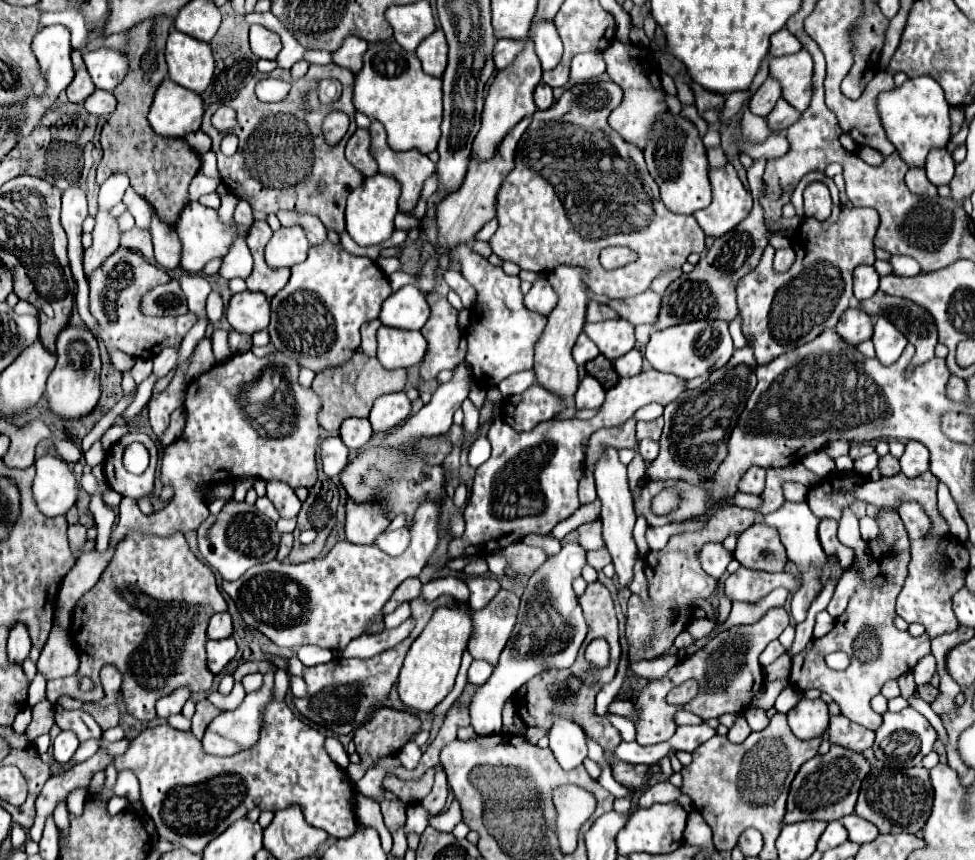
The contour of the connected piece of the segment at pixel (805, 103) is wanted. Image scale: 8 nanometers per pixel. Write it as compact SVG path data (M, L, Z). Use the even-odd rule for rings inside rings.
M805 49L785 57L773 57L769 63L769 75L779 81L781 97L791 103L791 107L797 111L809 107L813 59Z

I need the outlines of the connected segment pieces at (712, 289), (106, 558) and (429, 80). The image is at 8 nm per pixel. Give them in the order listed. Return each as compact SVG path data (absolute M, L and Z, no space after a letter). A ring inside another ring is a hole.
M765 157L753 159L753 165L747 169L747 179L751 187L751 195L755 199L755 205L749 213L749 217L739 223L731 233L725 233L723 237L715 239L711 249L707 249L705 255L701 255L699 263L691 273L683 273L679 279L675 279L663 293L663 305L659 309L659 321L655 321L655 329L673 327L679 323L699 321L699 319L725 319L731 321L737 315L737 301L735 301L735 285L737 281L747 275L753 267L757 267L759 257L763 249L769 243L771 231L765 227L763 221L763 209L759 205L759 195L763 193L763 169L765 169Z
M251 351L245 353L235 353L231 355L227 361L221 361L217 365L213 365L207 373L203 373L201 377L197 377L195 381L191 381L187 385L187 395L185 395L185 409L187 409L187 425L183 435L173 441L171 445L165 447L163 451L163 459L161 459L161 483L173 487L173 497L169 499L169 503L161 509L155 511L151 515L143 515L137 507L137 501L125 497L119 505L121 513L119 513L119 523L111 533L109 539L109 547L105 553L91 549L87 553L83 553L77 563L73 565L73 569L67 573L67 577L61 583L59 589L59 613L61 613L61 623L65 627L69 627L69 619L71 619L71 611L77 603L77 599L87 593L101 577L101 573L105 571L105 567L109 565L111 557L113 557L113 547L123 541L131 531L135 533L143 533L143 535L171 535L171 533L187 533L187 531L197 531L199 525L205 521L205 489L209 483L217 481L217 471L227 473L233 479L239 477L257 477L257 479L265 479L265 481L283 481L289 487L297 489L297 487L313 487L317 481L317 461L315 461L315 453L317 453L317 445L319 445L319 423L317 423L317 411L319 411L319 397L313 393L313 389L303 389L297 383L297 375L299 375L299 365L275 351L269 357L255 357ZM261 381L271 381L271 395L267 401L259 401L259 395L255 395L255 399L247 393L247 389L255 383Z
M395 39L369 43L363 55L363 69L355 73L353 105L363 115L377 119L387 131L387 143L395 151L417 147L421 153L437 149L441 137L441 79L435 79L421 69L417 55L405 51Z

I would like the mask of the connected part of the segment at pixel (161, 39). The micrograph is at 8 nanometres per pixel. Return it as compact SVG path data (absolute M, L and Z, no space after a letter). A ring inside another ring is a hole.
M155 17L129 31L129 73L113 91L117 97L117 109L109 115L101 131L103 159L97 167L97 183L101 185L115 173L125 173L135 193L149 201L149 205L165 223L175 225L183 207L189 203L187 187L201 167L201 157L189 147L185 139L167 139L157 135L147 121L155 91L167 77L167 63L163 53L171 21L173 17Z

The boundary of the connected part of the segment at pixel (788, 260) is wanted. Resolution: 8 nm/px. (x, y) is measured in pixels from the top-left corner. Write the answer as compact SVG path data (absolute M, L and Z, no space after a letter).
M789 247L789 249L779 249L775 253L775 263L773 263L773 269L775 273L785 273L795 261L795 251Z

